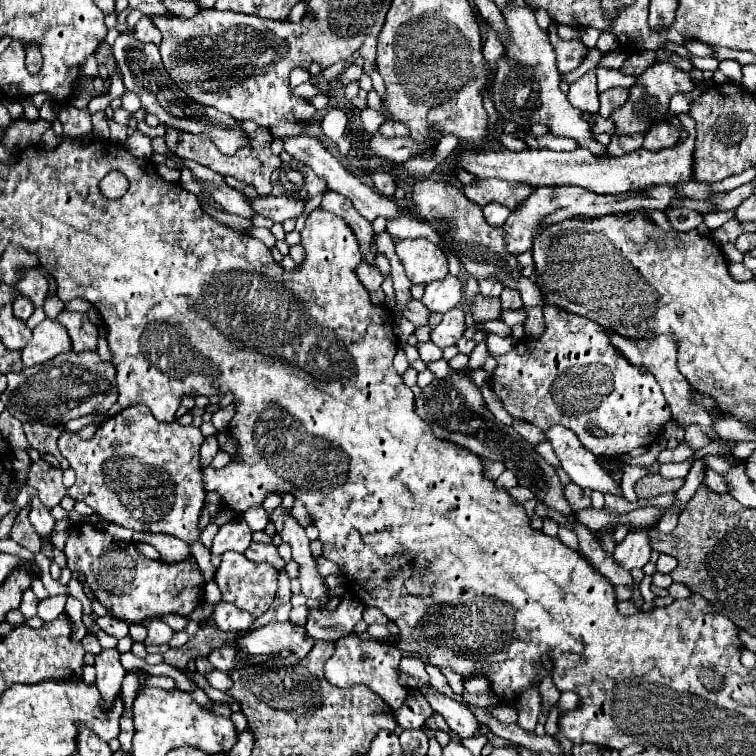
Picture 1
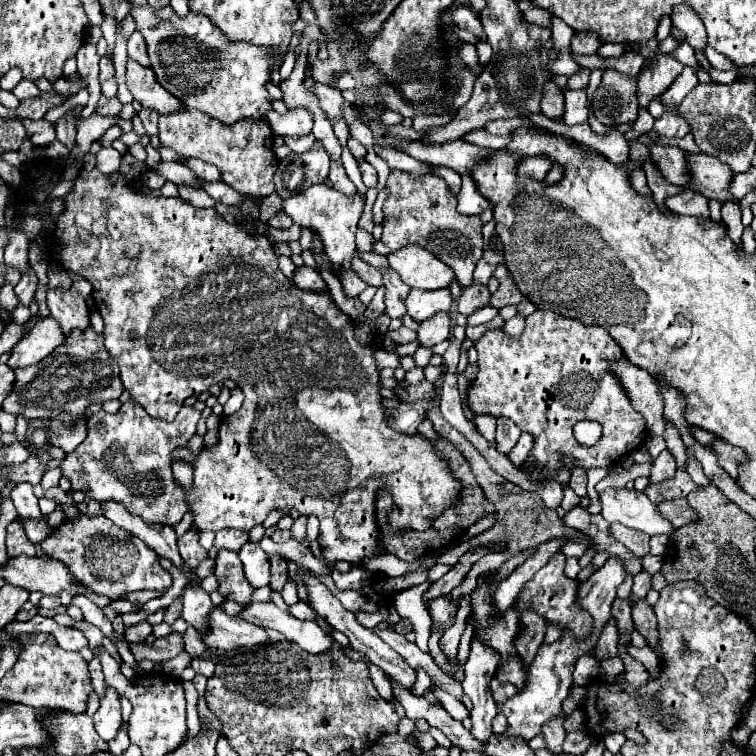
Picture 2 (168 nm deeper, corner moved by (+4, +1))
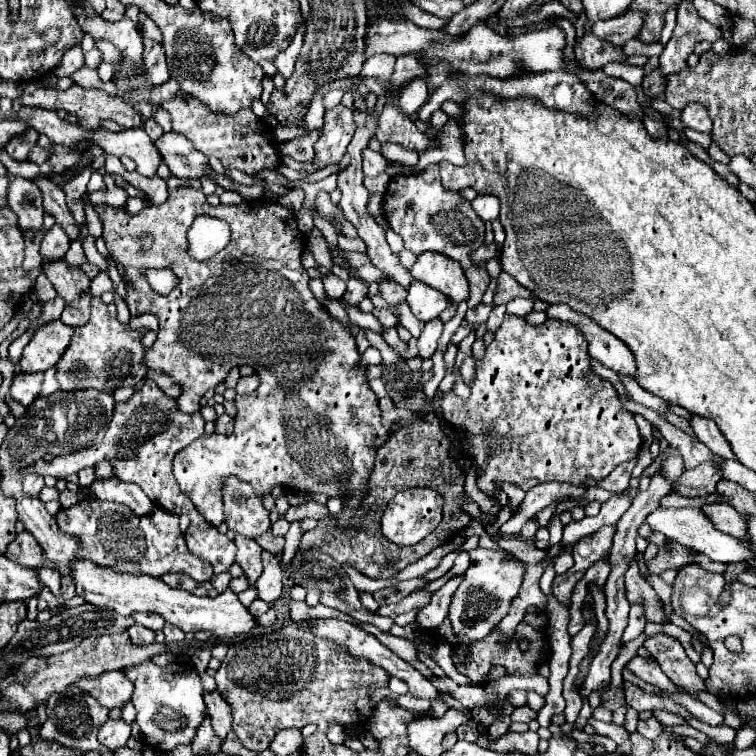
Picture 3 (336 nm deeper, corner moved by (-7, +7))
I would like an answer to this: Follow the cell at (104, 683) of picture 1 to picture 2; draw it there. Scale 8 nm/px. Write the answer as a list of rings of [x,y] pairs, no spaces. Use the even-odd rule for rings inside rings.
[[[106,685],[104,697],[100,699],[100,707],[94,713],[94,727],[104,741],[110,741],[116,737],[116,731],[120,725],[122,725],[122,719],[120,719],[118,691],[114,687]]]

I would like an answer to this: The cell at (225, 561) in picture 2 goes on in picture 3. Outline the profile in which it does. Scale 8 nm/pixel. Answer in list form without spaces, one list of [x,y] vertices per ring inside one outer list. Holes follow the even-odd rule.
[[[243,535],[235,537],[235,545],[237,545],[237,565],[243,567],[245,577],[253,585],[263,571],[263,565],[261,565],[263,549],[255,543],[255,539],[243,537]]]

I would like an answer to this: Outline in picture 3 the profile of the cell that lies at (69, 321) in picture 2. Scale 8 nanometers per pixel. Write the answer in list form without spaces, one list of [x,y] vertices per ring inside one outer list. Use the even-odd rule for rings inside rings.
[[[65,259],[43,263],[43,273],[45,273],[47,279],[53,283],[55,291],[57,291],[67,303],[71,303],[73,299],[77,299],[85,289],[91,287],[91,281],[89,281],[89,277],[81,271],[81,267],[67,265]]]

